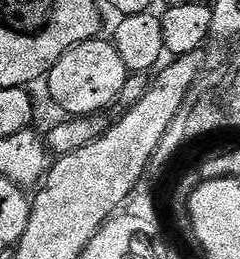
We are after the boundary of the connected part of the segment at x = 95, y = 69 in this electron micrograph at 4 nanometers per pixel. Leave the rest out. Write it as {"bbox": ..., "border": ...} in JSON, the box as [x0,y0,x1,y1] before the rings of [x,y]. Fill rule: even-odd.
{"bbox":[45,37,129,116],"border":[[[96,37],[78,43],[73,49],[69,49],[53,65],[53,69],[47,72],[45,84],[51,99],[67,111],[68,116],[76,115],[98,115],[106,112],[110,103],[120,102],[125,88],[129,86],[129,72],[125,61],[121,61],[121,53],[117,53],[114,42],[103,40],[103,37]]]}

